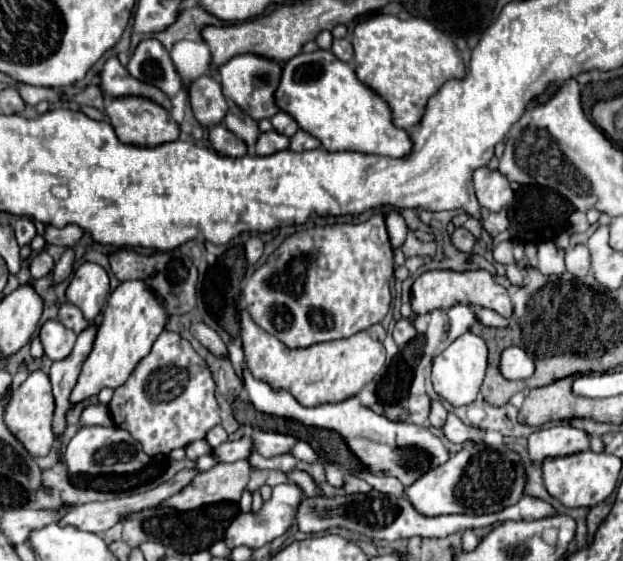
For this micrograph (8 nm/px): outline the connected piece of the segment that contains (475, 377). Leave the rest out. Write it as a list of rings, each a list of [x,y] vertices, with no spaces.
[[[465,332],[455,342],[451,342],[441,354],[433,358],[431,382],[435,392],[441,398],[445,398],[451,406],[465,406],[477,398],[485,370],[487,370],[487,346],[483,338],[477,334]]]

